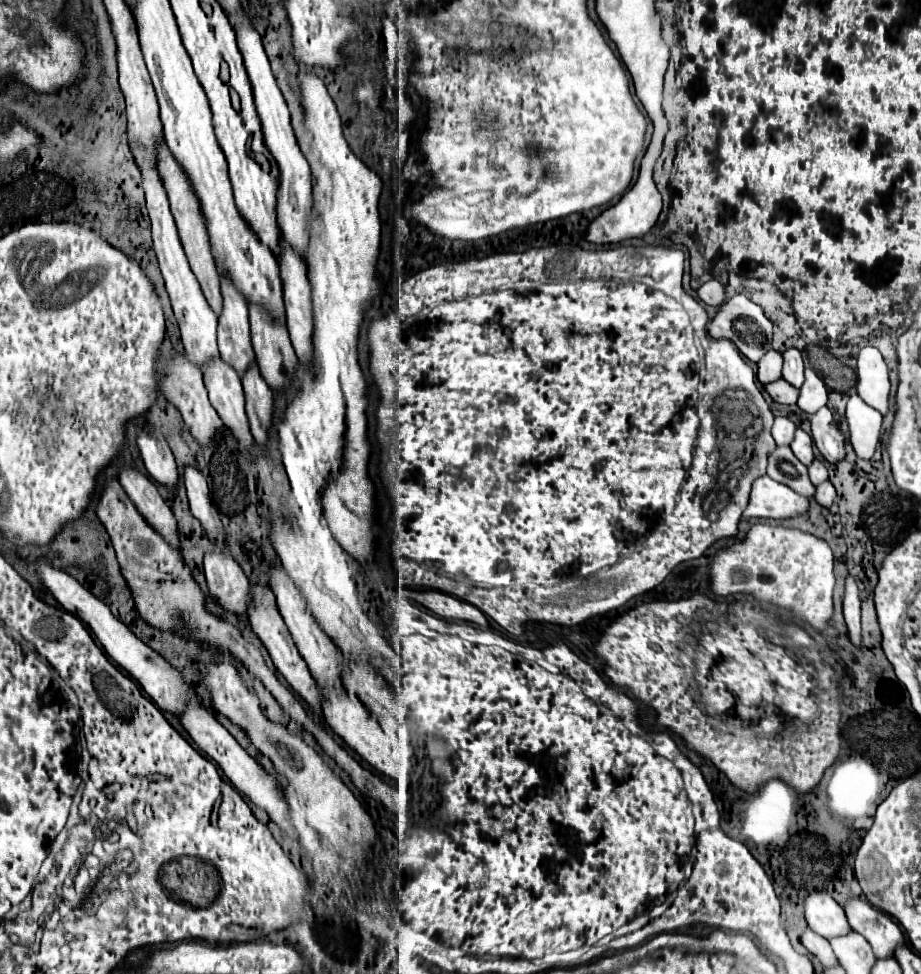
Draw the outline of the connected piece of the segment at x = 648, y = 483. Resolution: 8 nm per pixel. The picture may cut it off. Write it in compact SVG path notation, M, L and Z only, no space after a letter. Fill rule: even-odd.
M556 244L556 246L548 246L548 248L538 248L538 250L544 250L544 252L522 252L522 253L495 253L494 256L486 256L482 260L462 260L458 264L439 264L429 267L425 270L421 270L416 273L412 280L416 280L417 289L410 294L399 291L398 300L394 310L387 312L384 318L380 320L374 320L368 328L368 342L370 342L370 372L374 376L374 380L394 380L394 362L396 362L396 420L394 420L394 406L382 406L382 390L380 390L380 406L378 406L378 432L384 432L388 436L388 440L394 444L394 432L396 434L396 450L398 450L398 464L402 466L402 472L408 474L406 482L402 482L402 494L396 496L396 516L400 516L404 522L406 522L406 534L404 534L404 540L400 542L400 554L402 554L402 544L404 550L408 550L408 560L414 560L420 568L422 568L422 578L420 578L420 588L428 588L428 590L440 590L444 594L452 594L476 608L480 608L486 616L490 616L496 624L500 624L508 634L512 636L522 636L524 634L524 626L530 624L530 622L536 622L536 624L556 624L556 626L576 626L592 616L598 616L598 614L606 614L622 604L626 604L630 598L634 596L640 596L652 588L656 588L672 570L674 566L678 566L680 562L688 562L688 560L694 560L694 558L700 558L714 542L718 540L728 540L728 538L736 538L738 536L738 522L740 522L740 516L748 504L748 498L750 498L750 488L752 488L752 482L758 478L758 476L764 476L766 474L766 464L768 464L768 454L776 448L774 444L774 438L770 434L770 428L772 428L772 422L774 422L774 416L762 396L762 392L758 390L756 386L756 374L754 370L744 362L742 356L738 356L738 350L734 344L730 344L728 340L714 340L712 336L709 336L706 326L709 321L708 314L702 305L702 303L692 296L688 296L682 288L682 268L686 260L685 250L678 245L643 245L634 248L634 246L616 246L616 248L608 248L608 250L582 250L580 246L562 246L562 244ZM518 280L534 280L534 282L544 282L544 284L538 284L538 288L534 288L534 282L528 282L532 286L526 286L524 284L510 284L510 282L518 282ZM504 284L510 284L508 290L502 290ZM438 305L432 310L422 310L425 306ZM696 348L704 348L704 360L706 360L706 376L704 376L704 384L706 384L706 394L722 394L724 390L746 390L752 398L752 402L756 402L758 410L760 410L760 418L762 418L762 424L764 424L764 430L760 434L760 438L754 442L754 454L750 458L750 462L746 466L718 466L720 462L720 452L716 450L716 440L718 440L718 432L710 432L706 430L706 426L702 426L702 414L698 414L698 376L694 376L694 372L700 370L700 360L698 350ZM662 510L674 510L674 512L666 512L666 520L662 520L662 524L658 524L658 528L654 528L654 532L650 534L644 534L644 528L646 528L646 522L650 516L662 516Z

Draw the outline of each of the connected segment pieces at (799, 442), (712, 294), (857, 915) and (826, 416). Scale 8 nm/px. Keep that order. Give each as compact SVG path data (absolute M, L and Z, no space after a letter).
M796 430L796 438L792 442L792 452L796 454L796 458L804 464L810 466L814 462L814 452L812 452L812 438L804 432L804 430Z
M708 280L698 288L698 298L714 308L720 308L722 302L726 302L726 290L718 280Z
M852 898L844 904L844 912L850 926L870 942L878 958L894 956L894 948L904 944L904 936L898 924L872 904L862 902L860 898Z
M822 408L820 412L810 416L812 422L812 438L818 446L820 454L826 462L838 464L846 458L846 436L838 430L838 424L828 408Z

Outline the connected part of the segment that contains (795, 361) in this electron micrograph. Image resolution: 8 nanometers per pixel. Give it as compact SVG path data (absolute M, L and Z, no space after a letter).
M790 348L784 352L784 380L792 384L794 388L802 386L804 380L804 360L802 354L796 348Z

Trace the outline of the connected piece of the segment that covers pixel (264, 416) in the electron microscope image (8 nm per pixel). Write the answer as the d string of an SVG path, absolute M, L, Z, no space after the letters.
M254 364L242 376L242 386L246 394L246 414L250 420L250 430L256 444L268 444L268 430L272 426L272 390L260 376L258 366Z

